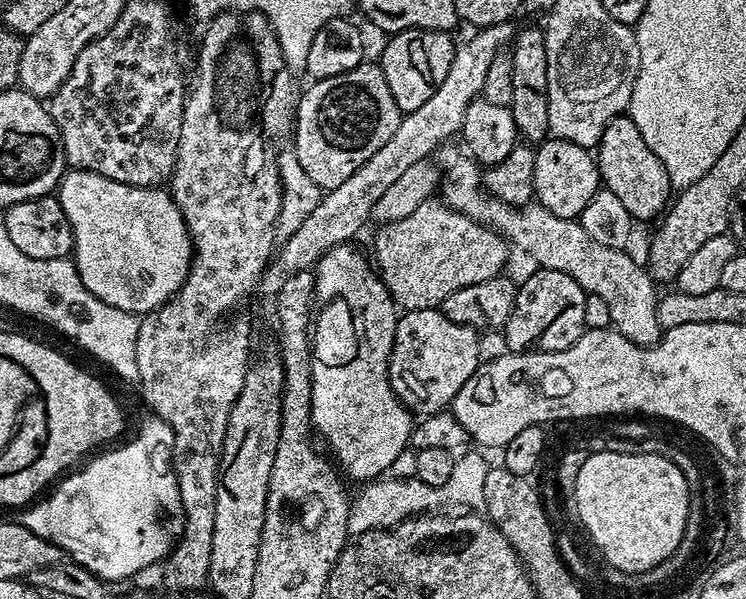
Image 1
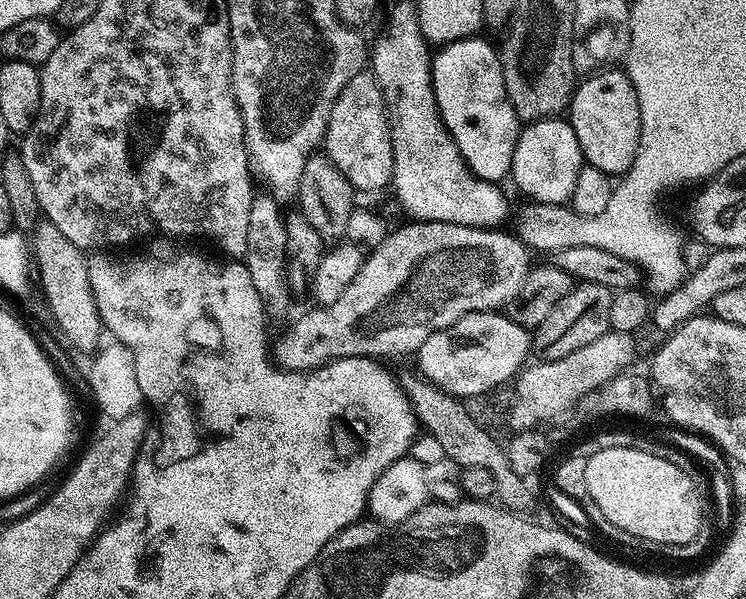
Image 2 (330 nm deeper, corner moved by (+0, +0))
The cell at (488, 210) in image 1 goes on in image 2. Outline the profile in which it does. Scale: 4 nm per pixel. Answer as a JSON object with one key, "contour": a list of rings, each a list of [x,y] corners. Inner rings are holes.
{"contour":[[[408,2],[408,4],[400,4],[393,10],[392,17],[388,20],[388,29],[385,30],[384,37],[382,37],[373,48],[371,45],[370,52],[370,71],[372,75],[376,77],[378,86],[384,91],[384,102],[388,105],[388,126],[392,129],[392,157],[394,158],[391,187],[393,189],[396,188],[397,202],[412,215],[409,217],[416,222],[422,220],[429,220],[430,222],[450,222],[451,224],[461,224],[462,226],[470,226],[471,228],[487,228],[489,230],[503,225],[500,224],[504,220],[504,192],[500,189],[503,187],[501,187],[499,183],[483,180],[482,178],[472,175],[467,164],[464,163],[464,159],[458,150],[458,146],[454,142],[454,138],[448,132],[448,127],[444,125],[444,120],[440,117],[440,111],[436,105],[434,90],[432,89],[432,56],[430,55],[430,45],[428,41],[425,40],[416,21],[415,3]]]}

